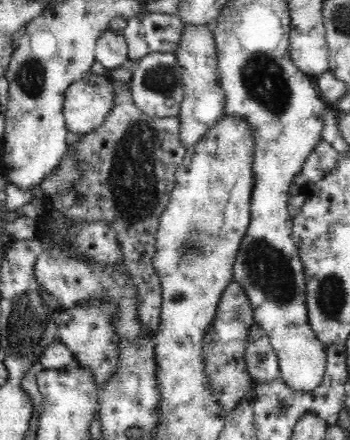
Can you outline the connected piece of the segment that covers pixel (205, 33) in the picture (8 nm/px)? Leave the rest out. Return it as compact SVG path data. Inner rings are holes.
M207 25L185 27L175 54L177 63L181 66L184 93L178 112L180 141L189 149L225 116L226 98L219 79L217 44L213 29Z

